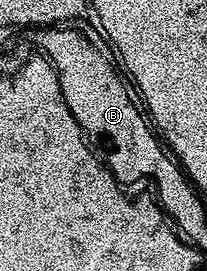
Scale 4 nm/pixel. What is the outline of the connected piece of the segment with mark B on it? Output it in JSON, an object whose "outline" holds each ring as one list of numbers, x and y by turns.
{"outline":[[56,24,51,29,52,37,39,38,40,45,43,45,42,53,59,72,61,92,65,96,65,104,69,104,69,112,73,112,77,124,85,128,85,132,89,132,93,139,101,140,105,157,111,161,113,175,125,180,150,176,151,162,159,162,159,158,168,153,161,145,160,135,141,109,140,99,128,79,115,71,116,63,111,63,97,43,90,42,73,27,71,24]]}

